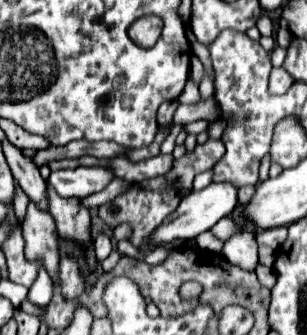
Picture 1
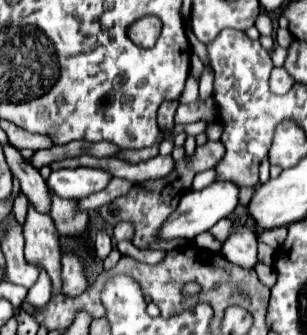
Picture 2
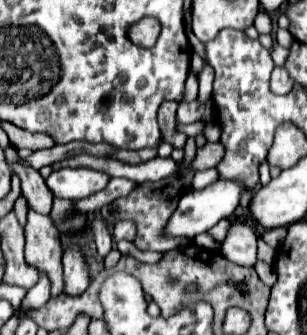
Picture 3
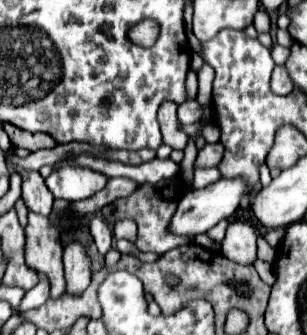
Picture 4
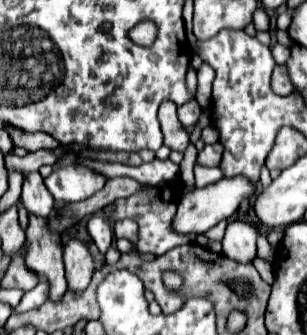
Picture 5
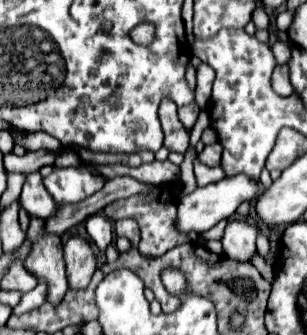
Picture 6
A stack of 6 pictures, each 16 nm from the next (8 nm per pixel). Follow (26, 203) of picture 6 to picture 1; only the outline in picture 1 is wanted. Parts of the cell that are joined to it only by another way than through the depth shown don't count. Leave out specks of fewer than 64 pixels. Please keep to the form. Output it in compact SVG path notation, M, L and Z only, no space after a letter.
M4 140L4 156L12 168L12 174L16 178L16 182L22 186L22 190L28 194L28 198L36 204L40 204L40 208L48 210L48 200L46 200L46 182L38 172L38 166L34 164L34 160L30 156L24 156L20 148L16 148L12 142Z

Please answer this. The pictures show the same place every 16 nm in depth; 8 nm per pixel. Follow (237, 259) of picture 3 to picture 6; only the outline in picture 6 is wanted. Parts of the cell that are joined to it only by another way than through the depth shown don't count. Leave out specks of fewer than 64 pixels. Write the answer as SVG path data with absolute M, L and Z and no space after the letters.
M232 220L226 226L222 246L224 246L224 256L240 262L250 262L252 256L256 254L256 236L258 230L242 220Z

